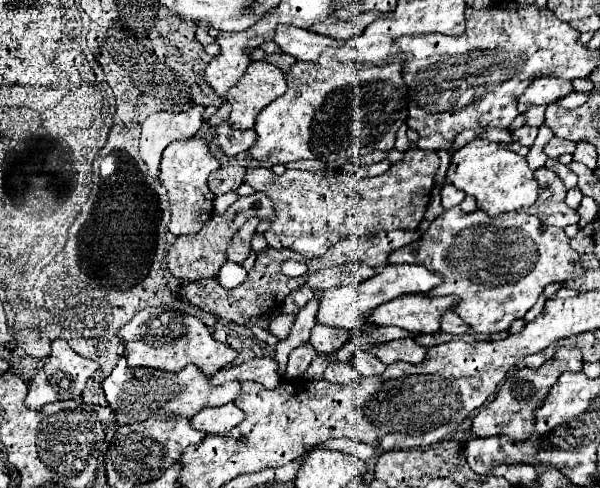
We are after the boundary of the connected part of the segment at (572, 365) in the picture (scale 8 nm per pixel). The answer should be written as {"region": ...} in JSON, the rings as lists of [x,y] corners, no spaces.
{"region":[[[562,346],[556,350],[556,354],[544,362],[540,368],[520,368],[512,372],[504,384],[500,386],[496,398],[482,406],[472,422],[472,432],[480,438],[486,436],[508,436],[508,438],[526,438],[530,430],[534,430],[534,410],[542,404],[542,398],[546,398],[550,386],[558,380],[562,372],[580,372],[582,370],[582,354],[574,346]]]}

